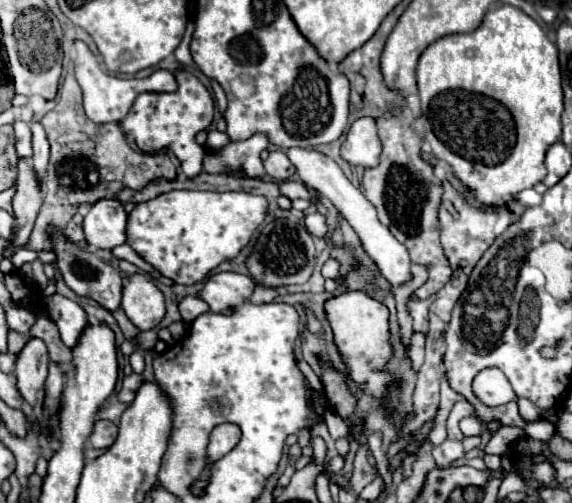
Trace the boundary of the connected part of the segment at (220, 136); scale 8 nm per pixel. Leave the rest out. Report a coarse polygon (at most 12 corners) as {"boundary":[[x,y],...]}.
{"boundary":[[209,131],[205,147],[221,149],[229,137],[221,131]]}

